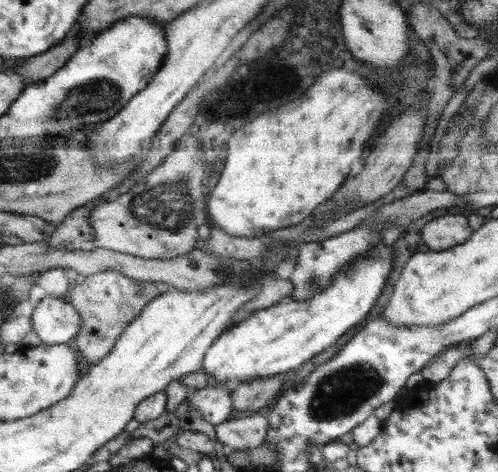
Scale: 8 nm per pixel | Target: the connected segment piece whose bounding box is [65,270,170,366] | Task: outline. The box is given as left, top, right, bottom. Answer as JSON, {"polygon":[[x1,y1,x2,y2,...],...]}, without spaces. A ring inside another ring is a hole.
{"polygon":[[119,270,86,276,86,280,69,290,65,297,74,305,82,321,72,344,82,352,88,365,100,363,115,348,116,340,120,339,125,329,144,312,148,302,165,294,169,288,167,283,134,280]]}

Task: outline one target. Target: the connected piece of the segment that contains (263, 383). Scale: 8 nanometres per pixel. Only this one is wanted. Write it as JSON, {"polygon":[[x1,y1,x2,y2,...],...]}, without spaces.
{"polygon":[[293,371,280,373,241,383,234,392,231,392,232,409,252,410,256,413,294,382,292,373]]}

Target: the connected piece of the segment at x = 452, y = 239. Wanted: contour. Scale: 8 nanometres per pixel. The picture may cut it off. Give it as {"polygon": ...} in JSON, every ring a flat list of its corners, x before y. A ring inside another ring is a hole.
{"polygon":[[444,212,424,225,421,238,432,251,442,251,463,244,472,233,464,215]]}

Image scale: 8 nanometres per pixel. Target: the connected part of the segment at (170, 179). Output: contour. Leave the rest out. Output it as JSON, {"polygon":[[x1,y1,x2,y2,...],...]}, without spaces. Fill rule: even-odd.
{"polygon":[[186,135,177,144,174,152,169,154,160,166,150,170,148,176,140,179,128,192,120,194,114,200,102,202,90,210,88,221,94,227,95,234,92,240,82,242,79,249,107,249,142,259,174,259,186,255,195,248,199,240,198,226,207,222,202,180,208,165,205,162,201,141,196,136]]}

